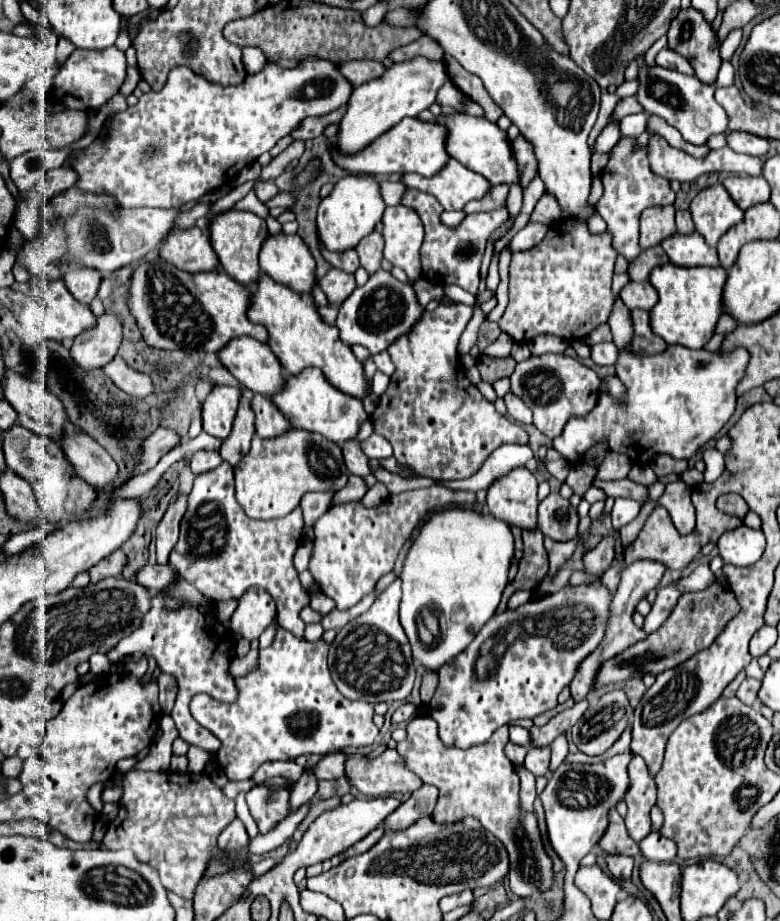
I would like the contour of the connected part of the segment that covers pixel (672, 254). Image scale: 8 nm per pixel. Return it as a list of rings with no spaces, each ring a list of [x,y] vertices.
[[[700,233],[690,235],[672,235],[662,241],[662,247],[666,255],[670,257],[670,263],[676,263],[680,267],[718,267],[718,253],[714,247],[710,247]]]

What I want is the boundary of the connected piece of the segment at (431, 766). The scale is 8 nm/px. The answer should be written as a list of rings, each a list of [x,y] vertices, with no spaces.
[[[430,715],[414,717],[406,727],[406,739],[398,743],[396,751],[406,761],[408,769],[414,771],[424,783],[438,787],[440,799],[432,813],[432,819],[438,823],[456,823],[464,817],[476,817],[484,829],[494,833],[510,857],[508,885],[516,897],[530,897],[532,893],[548,891],[554,883],[552,861],[544,851],[538,821],[534,813],[520,809],[518,797],[518,775],[514,765],[504,755],[504,745],[508,743],[508,727],[500,727],[494,735],[470,749],[444,747],[438,737],[438,725]]]

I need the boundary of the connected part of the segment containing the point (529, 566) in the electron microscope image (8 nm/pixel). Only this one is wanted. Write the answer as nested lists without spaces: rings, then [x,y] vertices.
[[[524,531],[524,555],[518,565],[518,575],[514,581],[510,581],[504,589],[504,601],[500,601],[500,611],[506,609],[508,597],[518,591],[518,589],[536,589],[538,583],[546,577],[548,573],[548,555],[542,545],[544,535],[540,531]]]

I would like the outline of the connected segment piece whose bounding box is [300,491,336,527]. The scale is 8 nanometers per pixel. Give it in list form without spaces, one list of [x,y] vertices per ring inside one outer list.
[[[318,491],[318,493],[306,493],[306,495],[302,497],[300,507],[302,507],[302,511],[304,511],[304,523],[306,523],[308,527],[312,527],[314,521],[316,521],[322,513],[326,513],[326,511],[330,509],[332,499],[334,499],[334,493],[336,493],[336,491],[330,491],[330,493]]]

